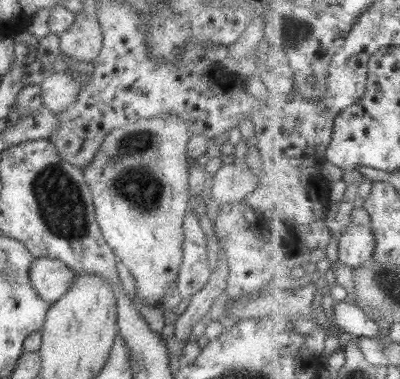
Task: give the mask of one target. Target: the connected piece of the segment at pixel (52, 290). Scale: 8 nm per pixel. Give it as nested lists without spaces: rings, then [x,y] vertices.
[[[35,257],[29,267],[29,282],[36,295],[54,303],[70,287],[75,273],[67,265],[49,257]]]

